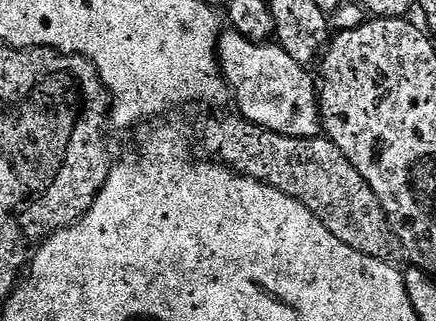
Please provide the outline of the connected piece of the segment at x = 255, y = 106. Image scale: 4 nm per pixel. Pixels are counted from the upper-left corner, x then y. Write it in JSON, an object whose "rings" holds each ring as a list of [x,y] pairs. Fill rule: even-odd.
{"rings":[[[224,31],[219,46],[220,67],[226,87],[239,103],[238,111],[249,122],[270,132],[293,138],[309,138],[323,132],[323,113],[314,75],[293,62],[278,43],[258,44],[237,32]]]}

